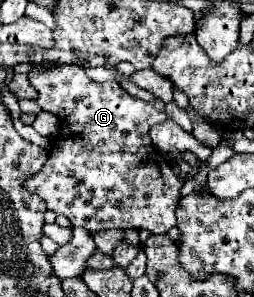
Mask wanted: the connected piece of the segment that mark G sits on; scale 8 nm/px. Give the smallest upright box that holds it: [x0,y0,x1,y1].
[25,64,185,234]

